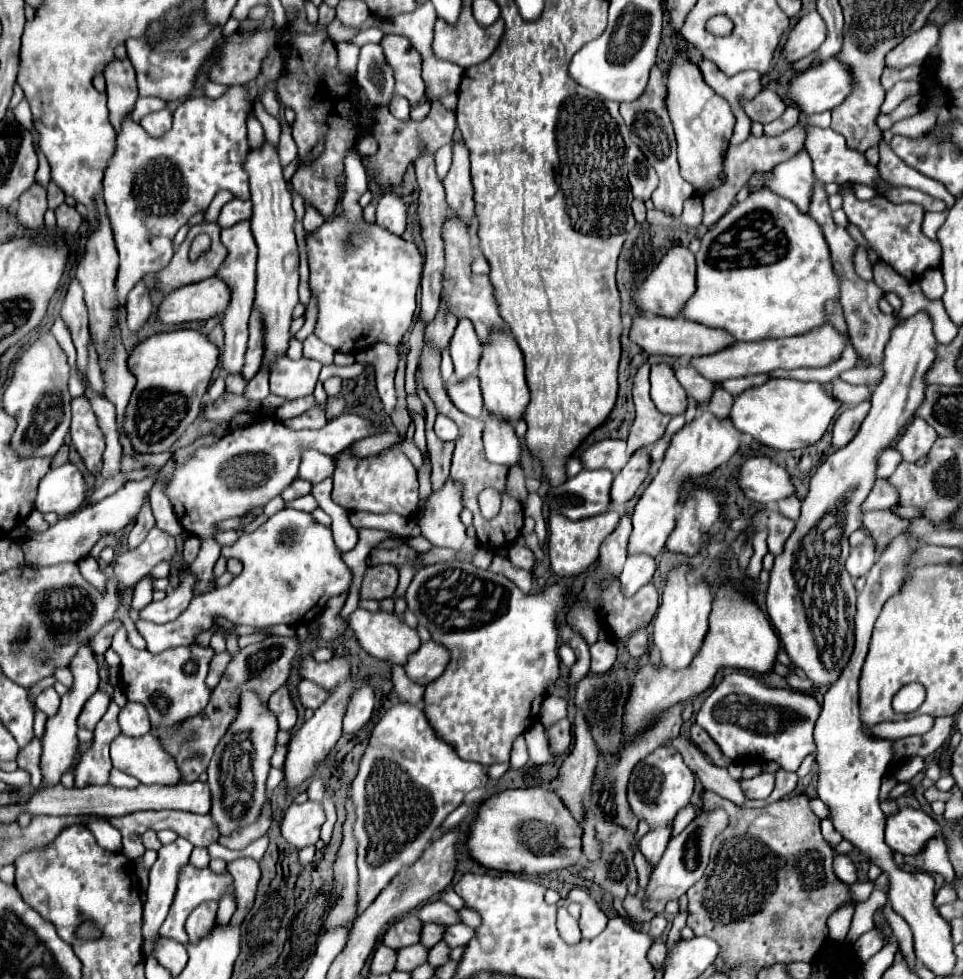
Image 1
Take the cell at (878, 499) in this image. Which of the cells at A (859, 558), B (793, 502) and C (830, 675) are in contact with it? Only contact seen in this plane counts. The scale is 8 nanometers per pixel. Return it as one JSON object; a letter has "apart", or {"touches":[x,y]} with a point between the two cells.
{"A":"apart","B":"apart","C":{"touches":[868,496]}}

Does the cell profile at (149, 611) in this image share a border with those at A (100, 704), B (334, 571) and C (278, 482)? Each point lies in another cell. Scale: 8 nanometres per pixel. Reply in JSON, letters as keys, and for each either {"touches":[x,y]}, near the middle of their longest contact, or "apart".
{"A":"apart","B":{"touches":[167,621]},"C":{"touches":[193,583]}}

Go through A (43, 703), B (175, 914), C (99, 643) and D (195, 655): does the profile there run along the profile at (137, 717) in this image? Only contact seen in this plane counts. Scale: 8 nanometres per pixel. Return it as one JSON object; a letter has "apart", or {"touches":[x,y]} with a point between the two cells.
{"A":"apart","B":"apart","C":"apart","D":{"touches":[146,711]}}

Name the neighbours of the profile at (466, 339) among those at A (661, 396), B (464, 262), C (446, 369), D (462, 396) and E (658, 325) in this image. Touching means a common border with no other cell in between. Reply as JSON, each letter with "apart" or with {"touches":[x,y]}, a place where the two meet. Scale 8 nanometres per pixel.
{"A":"apart","B":{"touches":[474,328]},"C":{"touches":[452,362]},"D":{"touches":[465,377]},"E":"apart"}

